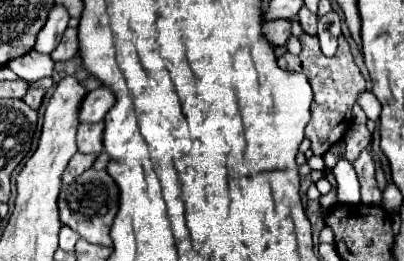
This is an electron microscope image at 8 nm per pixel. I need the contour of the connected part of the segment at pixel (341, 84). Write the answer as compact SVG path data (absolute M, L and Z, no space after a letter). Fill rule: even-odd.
M302 35L300 37L302 43L302 53L300 55L290 55L284 53L278 59L278 65L286 71L304 71L312 89L314 89L314 101L312 101L312 117L310 123L306 125L306 137L312 141L312 153L314 155L324 155L332 145L336 145L346 129L352 125L352 105L358 101L358 95L366 91L366 81L360 73L360 69L356 67L352 53L350 53L350 45L348 41L340 35L338 37L338 51L334 57L324 57L318 45L318 37L312 35Z

